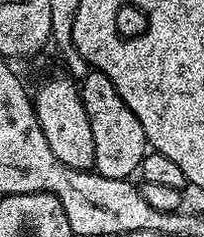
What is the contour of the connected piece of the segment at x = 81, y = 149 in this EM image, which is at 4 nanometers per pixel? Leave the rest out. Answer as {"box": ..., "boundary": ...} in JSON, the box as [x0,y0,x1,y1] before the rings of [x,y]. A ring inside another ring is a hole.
{"box":[33,74,96,171],"boundary":[[[65,74],[54,75],[51,79],[46,79],[38,87],[38,92],[33,92],[34,112],[40,121],[40,129],[44,129],[44,138],[48,140],[48,146],[52,148],[52,153],[77,171],[89,171],[94,166],[96,157],[96,148],[92,141],[92,125],[88,125],[88,113],[84,113],[82,98],[78,92],[79,84],[75,80],[67,77]]]}

